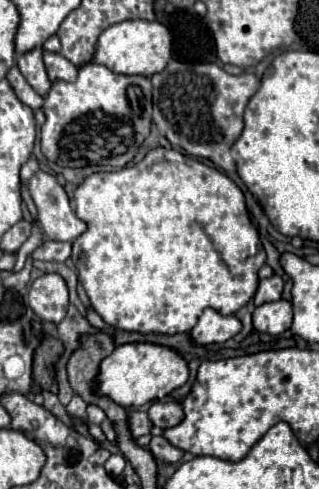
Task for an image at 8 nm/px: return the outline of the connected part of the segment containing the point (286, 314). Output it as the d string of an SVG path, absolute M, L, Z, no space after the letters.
M287 300L267 302L253 310L253 328L265 334L281 334L291 328L293 304Z

